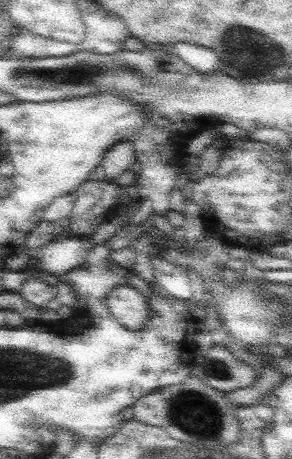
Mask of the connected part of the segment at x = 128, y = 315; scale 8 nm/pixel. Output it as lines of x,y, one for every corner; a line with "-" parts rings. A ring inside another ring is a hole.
129,284
115,286
106,297
106,304
111,315
127,329
140,330
148,324
149,298

